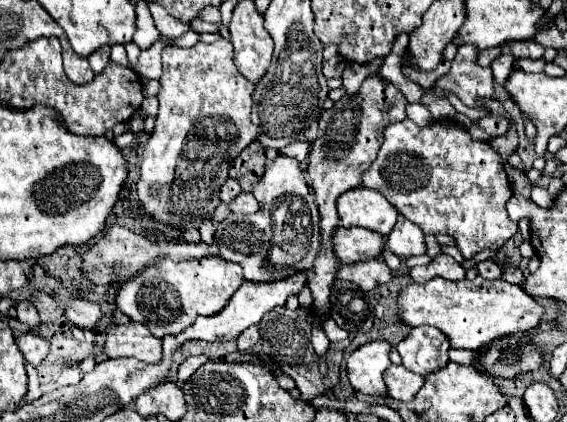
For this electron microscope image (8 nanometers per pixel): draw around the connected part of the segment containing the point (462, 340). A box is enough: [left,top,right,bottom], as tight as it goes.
[400,277,546,349]

